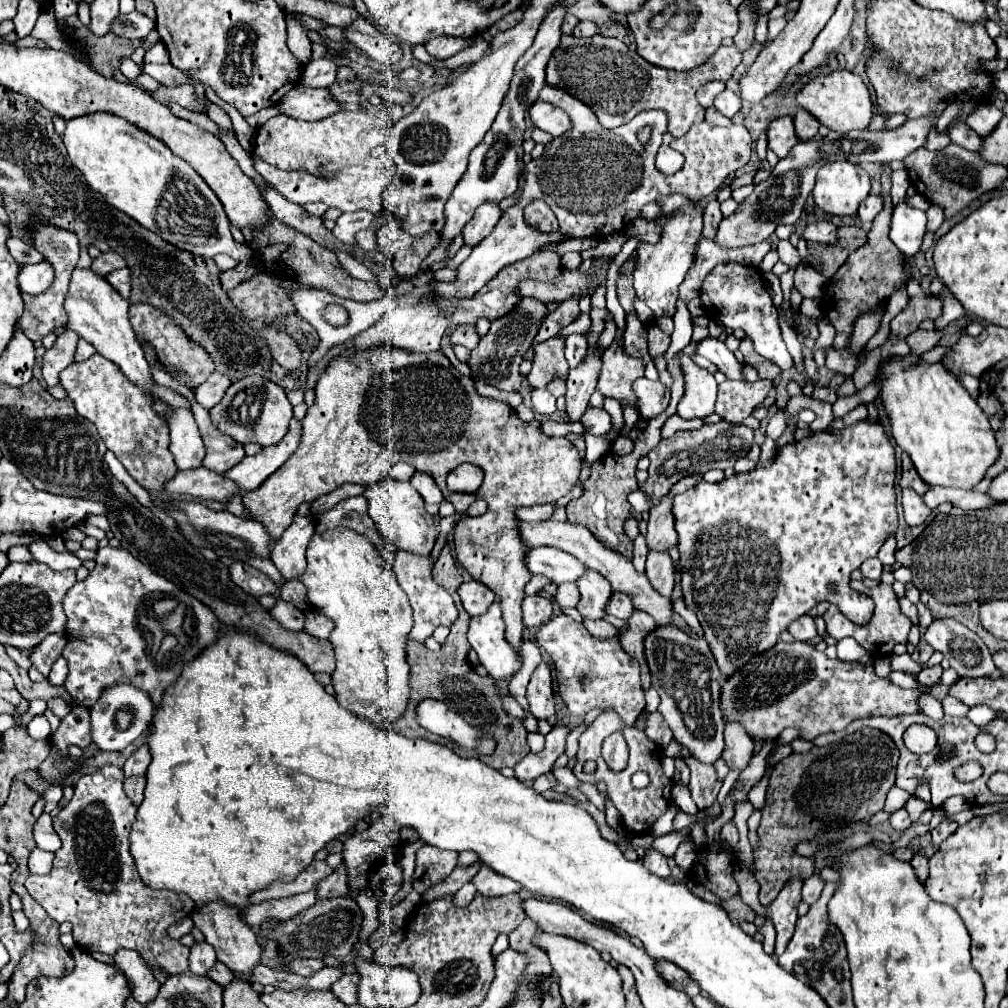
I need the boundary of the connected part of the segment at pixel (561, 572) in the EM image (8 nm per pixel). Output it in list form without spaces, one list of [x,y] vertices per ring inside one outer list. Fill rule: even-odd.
[[[552,547],[526,549],[524,563],[532,575],[544,575],[556,585],[576,581],[576,577],[586,571],[586,567],[576,557]]]

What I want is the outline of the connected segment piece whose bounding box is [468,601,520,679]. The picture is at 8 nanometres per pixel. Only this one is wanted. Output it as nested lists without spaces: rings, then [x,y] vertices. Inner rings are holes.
[[[494,601],[484,615],[470,619],[468,641],[478,653],[480,663],[494,679],[510,679],[520,669],[514,649],[504,639],[504,623],[498,601]]]

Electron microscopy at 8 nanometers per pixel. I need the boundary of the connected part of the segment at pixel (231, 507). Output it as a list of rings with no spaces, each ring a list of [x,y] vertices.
[[[235,495],[226,503],[227,510],[239,517],[249,518],[249,513],[243,505],[242,498],[239,495]]]

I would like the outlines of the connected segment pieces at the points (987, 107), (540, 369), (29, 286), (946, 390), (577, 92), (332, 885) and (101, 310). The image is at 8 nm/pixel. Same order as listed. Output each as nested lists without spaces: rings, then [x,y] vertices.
[[[984,103],[966,117],[966,125],[978,135],[988,135],[996,127],[996,121],[1000,121],[1000,117],[1002,111],[998,107],[994,107],[992,103]]]
[[[552,337],[548,341],[542,341],[534,347],[536,357],[530,373],[528,383],[532,387],[546,387],[556,373],[566,375],[568,363],[564,355],[565,337]]]
[[[48,261],[36,263],[36,265],[24,265],[18,275],[20,291],[26,295],[40,295],[44,293],[54,281],[54,269],[48,265]]]
[[[892,355],[890,359],[880,361],[876,385],[880,387],[880,403],[890,423],[890,433],[896,445],[906,451],[918,471],[918,475],[928,485],[942,485],[942,487],[960,487],[972,489],[986,473],[986,469],[996,461],[998,449],[994,439],[994,429],[984,417],[984,411],[978,403],[970,397],[970,393],[962,387],[962,383],[942,365],[942,363],[926,363],[920,355]]]
[[[602,35],[590,39],[562,37],[560,49],[548,61],[546,83],[584,101],[606,129],[628,123],[640,111],[662,109],[668,113],[668,133],[672,133],[674,137],[684,137],[694,123],[704,119],[704,107],[700,107],[694,99],[696,91],[712,79],[728,81],[740,61],[742,53],[734,45],[718,47],[718,51],[708,57],[706,63],[676,73],[650,65],[620,39]]]
[[[340,865],[334,869],[332,875],[328,875],[324,881],[318,883],[318,897],[342,897],[348,895],[348,871],[346,865]]]
[[[76,269],[72,273],[70,291],[68,291],[68,297],[64,301],[64,309],[68,311],[68,317],[70,317],[68,327],[72,331],[76,331],[82,339],[90,341],[100,355],[114,361],[120,367],[120,371],[152,399],[152,409],[168,423],[172,407],[166,401],[162,401],[160,397],[156,397],[154,391],[152,391],[156,381],[152,379],[150,363],[146,361],[144,351],[138,345],[136,335],[134,335],[132,327],[130,327],[128,307],[130,307],[130,303],[124,301],[120,297],[120,293],[116,293],[116,289],[106,281],[104,275],[92,273],[92,269]]]

